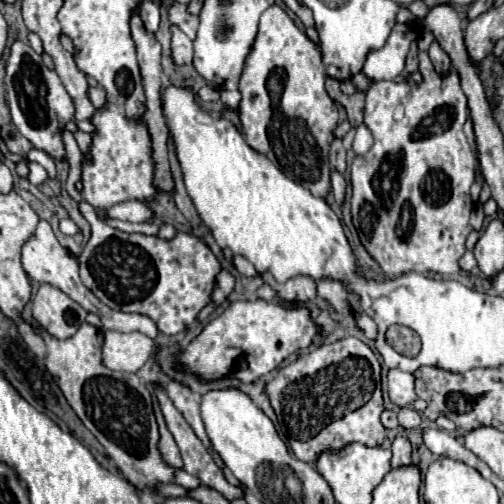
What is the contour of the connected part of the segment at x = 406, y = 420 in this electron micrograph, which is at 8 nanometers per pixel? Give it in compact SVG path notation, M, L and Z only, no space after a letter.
M400 408L398 410L398 422L402 428L416 428L420 426L420 414L414 408Z

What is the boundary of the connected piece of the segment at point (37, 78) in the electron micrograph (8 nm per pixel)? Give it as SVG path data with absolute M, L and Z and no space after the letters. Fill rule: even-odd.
M16 40L10 50L6 64L6 102L18 132L28 138L38 150L44 150L54 160L64 160L66 150L62 144L62 132L66 122L74 118L74 104L62 86L58 74L44 66L40 54L36 54L30 44Z

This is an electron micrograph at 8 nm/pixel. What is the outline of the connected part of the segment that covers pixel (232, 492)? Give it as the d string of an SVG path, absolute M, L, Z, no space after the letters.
M158 388L156 396L158 396L160 408L164 412L168 430L172 432L172 436L174 436L178 448L180 448L180 454L182 454L182 460L184 460L184 470L188 474L200 478L202 484L218 490L226 500L234 500L238 496L244 496L244 492L240 488L228 484L222 470L214 464L208 448L198 440L198 436L192 432L192 428L188 426L184 416L174 408L168 394L162 388Z

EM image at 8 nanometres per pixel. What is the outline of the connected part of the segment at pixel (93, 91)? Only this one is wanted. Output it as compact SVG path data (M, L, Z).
M90 88L88 92L92 104L98 108L98 110L104 110L106 108L106 92L102 88Z

